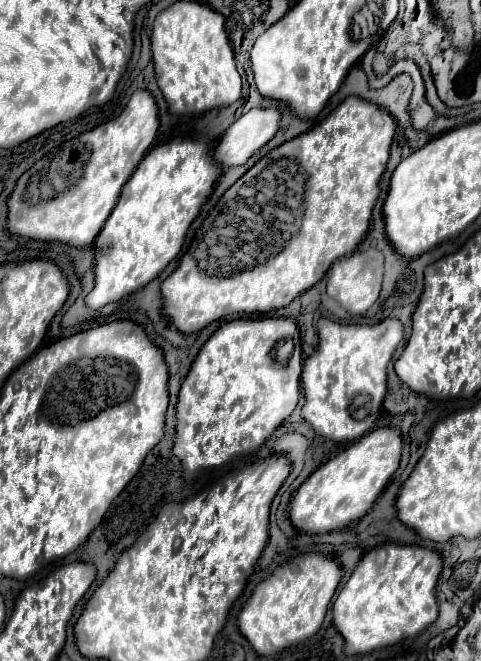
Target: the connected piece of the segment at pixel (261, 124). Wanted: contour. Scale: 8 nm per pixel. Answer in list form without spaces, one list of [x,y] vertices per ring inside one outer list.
[[[252,108],[222,134],[214,158],[222,166],[240,166],[260,150],[280,128],[280,112],[274,108]]]

